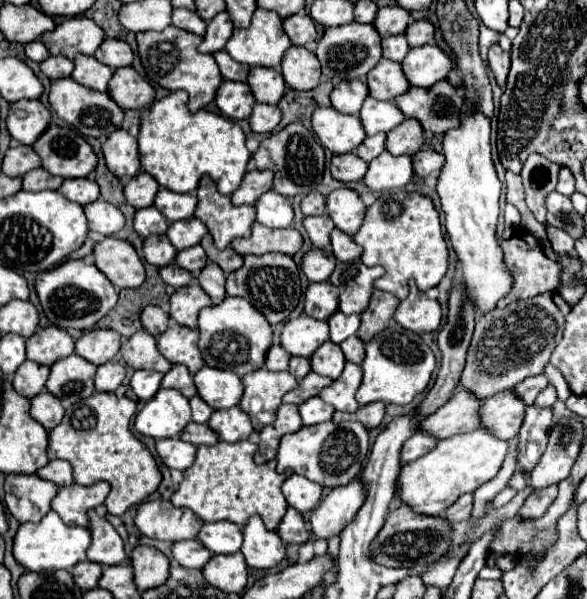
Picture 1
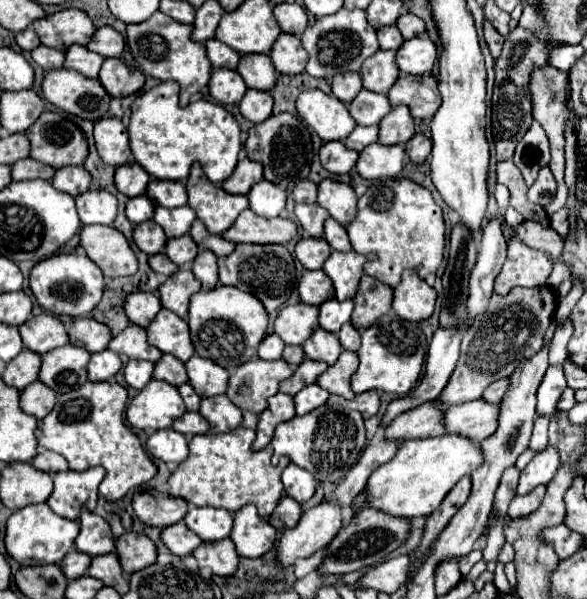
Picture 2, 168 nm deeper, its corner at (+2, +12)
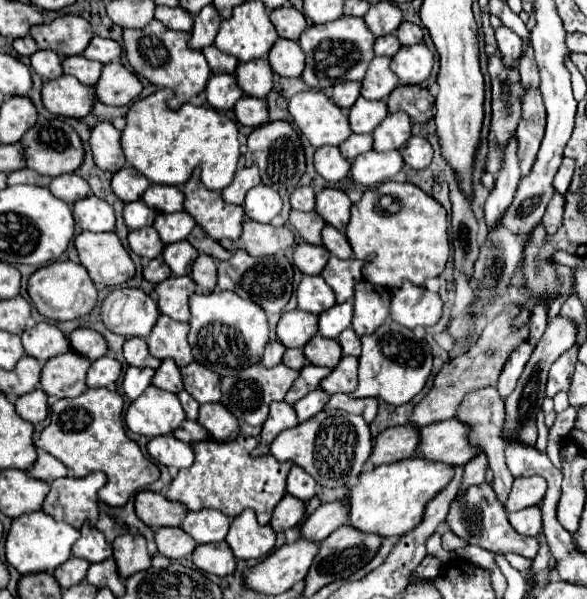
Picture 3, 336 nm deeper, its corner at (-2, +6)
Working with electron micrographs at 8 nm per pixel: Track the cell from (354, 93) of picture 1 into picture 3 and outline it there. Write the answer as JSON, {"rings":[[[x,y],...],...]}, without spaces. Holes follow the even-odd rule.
{"rings":[[[345,81],[345,83],[337,83],[333,87],[333,101],[339,105],[339,107],[353,107],[353,103],[357,101],[357,97],[361,95],[361,83],[359,81]]]}

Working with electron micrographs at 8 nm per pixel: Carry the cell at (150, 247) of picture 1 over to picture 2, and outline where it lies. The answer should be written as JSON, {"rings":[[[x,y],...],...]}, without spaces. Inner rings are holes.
{"rings":[[[145,221],[133,227],[133,241],[143,253],[155,255],[155,253],[163,253],[167,237],[155,221]]]}

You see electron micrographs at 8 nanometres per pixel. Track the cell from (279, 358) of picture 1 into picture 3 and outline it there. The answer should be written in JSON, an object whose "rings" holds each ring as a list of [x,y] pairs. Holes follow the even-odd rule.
{"rings":[[[269,341],[265,347],[265,355],[263,355],[263,365],[265,367],[275,367],[281,363],[285,353],[285,345],[279,341]]]}

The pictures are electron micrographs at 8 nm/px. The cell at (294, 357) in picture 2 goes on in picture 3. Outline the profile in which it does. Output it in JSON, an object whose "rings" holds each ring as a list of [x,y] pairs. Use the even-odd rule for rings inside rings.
{"rings":[[[287,349],[285,355],[283,355],[283,363],[295,371],[301,371],[301,367],[305,367],[307,359],[303,355],[301,349]]]}

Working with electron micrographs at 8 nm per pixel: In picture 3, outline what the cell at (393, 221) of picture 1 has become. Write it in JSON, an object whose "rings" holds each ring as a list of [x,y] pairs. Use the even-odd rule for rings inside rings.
{"rings":[[[387,181],[381,183],[379,187],[365,191],[361,201],[355,203],[351,209],[351,221],[347,225],[345,235],[357,259],[367,259],[375,255],[373,260],[363,265],[361,271],[363,279],[367,279],[373,285],[381,285],[389,289],[401,287],[405,279],[409,279],[413,285],[423,285],[429,277],[439,277],[449,259],[449,235],[447,235],[445,209],[431,195],[427,195],[413,183]]]}

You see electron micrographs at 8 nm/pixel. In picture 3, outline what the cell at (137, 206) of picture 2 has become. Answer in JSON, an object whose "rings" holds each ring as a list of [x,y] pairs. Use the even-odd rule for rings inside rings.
{"rings":[[[133,201],[133,203],[127,203],[125,209],[123,209],[123,219],[125,219],[125,225],[129,229],[141,229],[141,227],[149,227],[153,225],[155,221],[155,211],[149,209],[143,201]]]}

